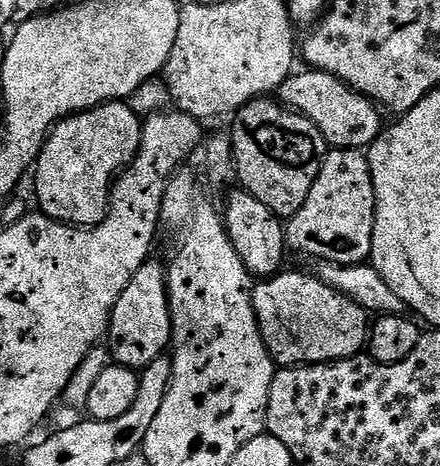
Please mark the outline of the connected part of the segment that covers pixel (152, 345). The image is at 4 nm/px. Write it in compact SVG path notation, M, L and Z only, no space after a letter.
M149 258L130 278L130 286L122 290L108 318L106 344L112 347L111 359L123 368L143 370L169 351L172 342L172 319L168 309L168 278L166 268L156 258Z

